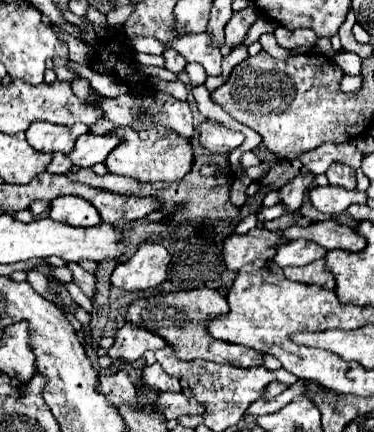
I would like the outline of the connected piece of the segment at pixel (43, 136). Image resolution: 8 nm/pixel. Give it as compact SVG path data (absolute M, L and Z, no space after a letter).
M34 122L26 130L28 144L32 144L40 152L62 152L70 154L78 136L88 132L88 126L74 124L72 128L54 126L50 122Z

